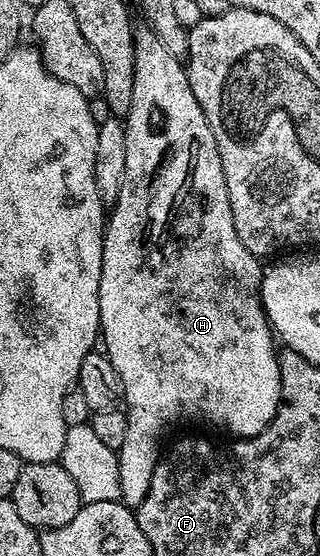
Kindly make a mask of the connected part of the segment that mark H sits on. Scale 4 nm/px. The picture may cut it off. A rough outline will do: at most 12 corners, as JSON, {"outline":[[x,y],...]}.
{"outline":[[134,37],[100,335],[119,502],[272,423],[278,343],[181,56]]}

